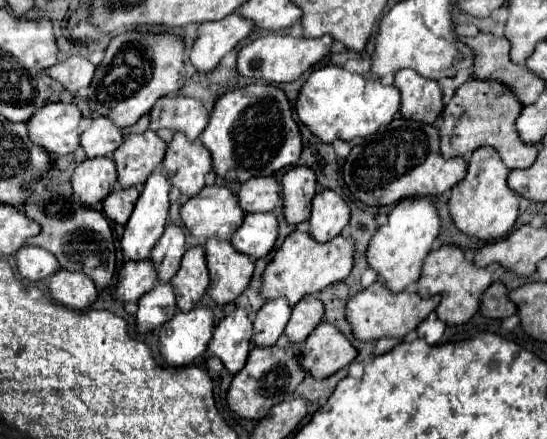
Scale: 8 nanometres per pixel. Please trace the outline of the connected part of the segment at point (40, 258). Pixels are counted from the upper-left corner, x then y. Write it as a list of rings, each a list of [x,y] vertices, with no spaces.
[[[22,246],[16,252],[16,268],[22,278],[36,282],[54,274],[60,266],[48,250],[36,248],[36,246]]]

